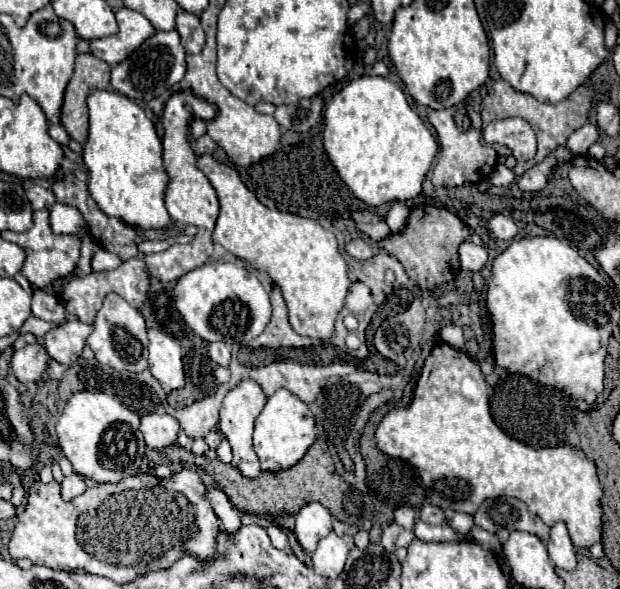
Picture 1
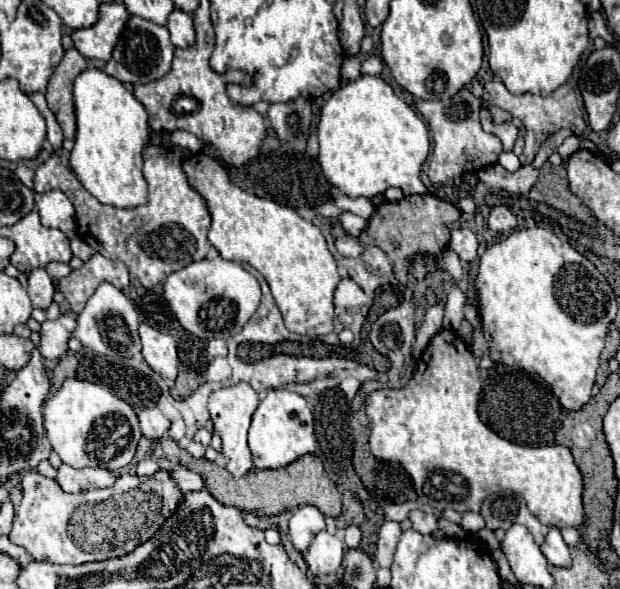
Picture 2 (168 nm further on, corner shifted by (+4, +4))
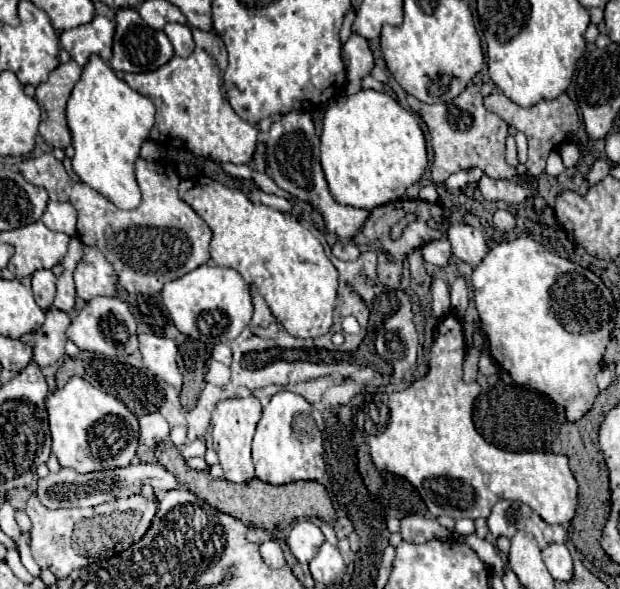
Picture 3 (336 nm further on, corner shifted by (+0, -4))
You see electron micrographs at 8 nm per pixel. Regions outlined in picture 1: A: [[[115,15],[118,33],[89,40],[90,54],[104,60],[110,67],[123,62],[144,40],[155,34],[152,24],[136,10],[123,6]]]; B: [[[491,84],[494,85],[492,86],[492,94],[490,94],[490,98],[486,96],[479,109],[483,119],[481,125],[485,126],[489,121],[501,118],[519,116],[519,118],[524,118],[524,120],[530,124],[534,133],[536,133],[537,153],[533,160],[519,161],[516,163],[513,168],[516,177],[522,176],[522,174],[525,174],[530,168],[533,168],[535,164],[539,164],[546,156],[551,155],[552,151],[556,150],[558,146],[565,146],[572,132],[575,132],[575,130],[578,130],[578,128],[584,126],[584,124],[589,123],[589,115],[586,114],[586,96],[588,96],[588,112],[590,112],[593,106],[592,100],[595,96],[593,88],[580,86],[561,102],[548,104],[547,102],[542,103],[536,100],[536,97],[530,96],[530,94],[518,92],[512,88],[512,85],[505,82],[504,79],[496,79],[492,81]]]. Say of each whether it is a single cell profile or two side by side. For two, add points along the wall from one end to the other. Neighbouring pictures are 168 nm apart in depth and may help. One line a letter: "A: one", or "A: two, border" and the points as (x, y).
A: one
B: one

